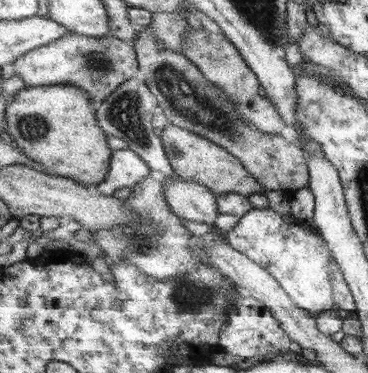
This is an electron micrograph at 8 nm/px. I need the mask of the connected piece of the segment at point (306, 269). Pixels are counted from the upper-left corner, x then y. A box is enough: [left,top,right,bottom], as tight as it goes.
[224,208,333,318]

